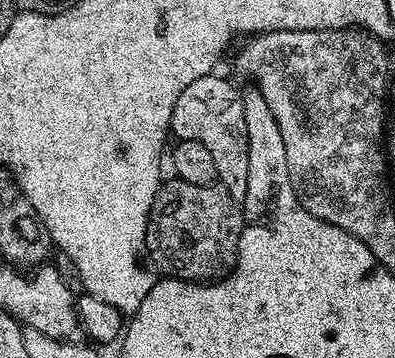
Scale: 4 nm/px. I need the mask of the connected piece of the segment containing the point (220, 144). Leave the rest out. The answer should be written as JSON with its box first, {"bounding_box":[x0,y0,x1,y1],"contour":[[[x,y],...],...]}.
{"bounding_box":[170,74,250,202],"contour":[[[208,74],[184,86],[172,110],[170,132],[176,134],[178,140],[195,140],[200,142],[200,146],[205,146],[216,161],[217,183],[226,188],[234,200],[242,202],[248,190],[250,161],[246,107],[242,104],[239,89],[234,89],[224,77],[218,75]]]}

